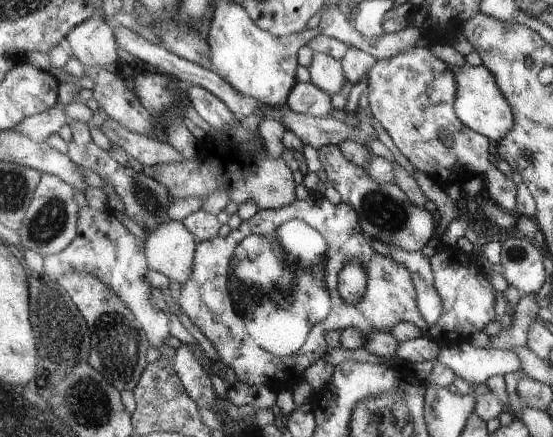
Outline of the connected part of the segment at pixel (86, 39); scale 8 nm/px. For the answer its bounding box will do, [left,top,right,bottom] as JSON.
[66,17,118,66]

